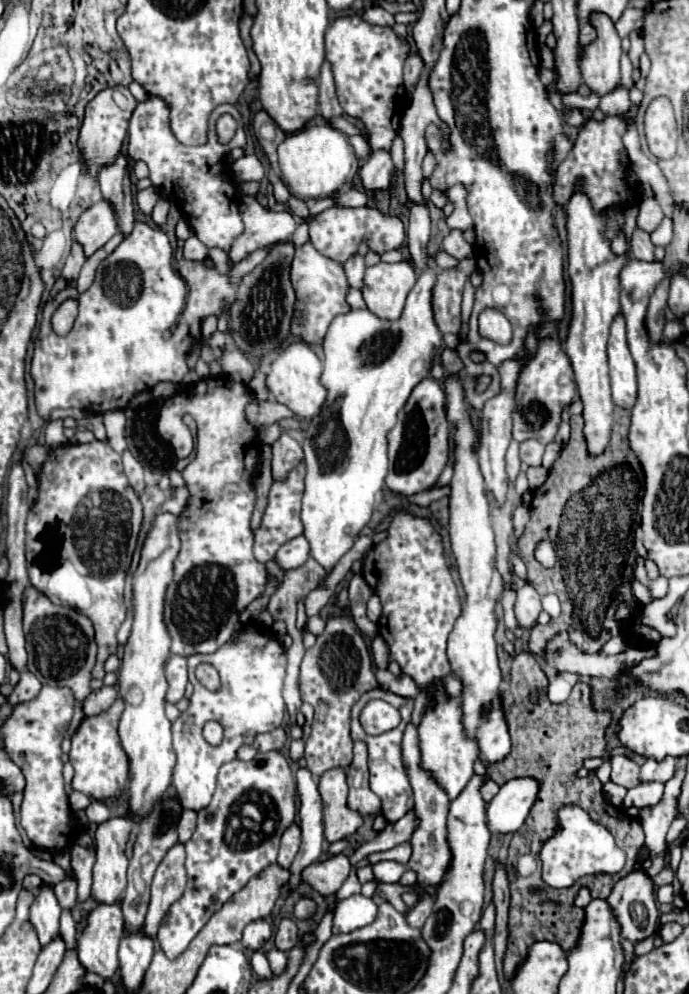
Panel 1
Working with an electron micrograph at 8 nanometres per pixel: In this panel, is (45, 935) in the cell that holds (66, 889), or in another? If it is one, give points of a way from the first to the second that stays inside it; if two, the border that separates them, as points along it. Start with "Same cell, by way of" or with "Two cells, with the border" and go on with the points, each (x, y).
Two cells, with the border (53, 886), (54, 895), (56, 896), (56, 899), (58, 900), (58, 903), (60, 904), (60, 907), (63, 910)

